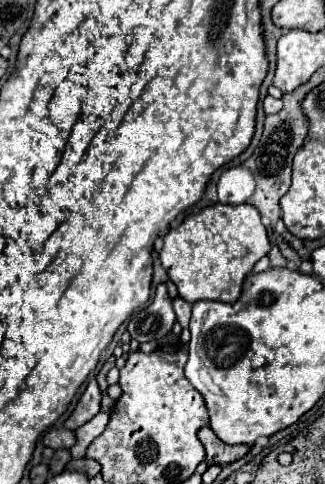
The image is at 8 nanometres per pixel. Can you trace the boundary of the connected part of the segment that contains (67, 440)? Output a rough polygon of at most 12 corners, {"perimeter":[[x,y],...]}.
{"perimeter":[[48,430],[42,442],[52,450],[72,448],[74,432]]}

